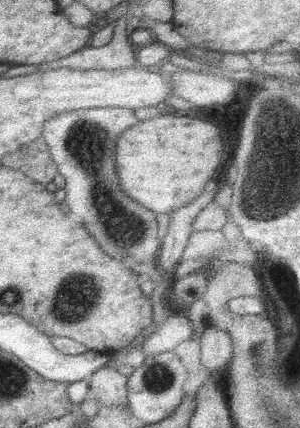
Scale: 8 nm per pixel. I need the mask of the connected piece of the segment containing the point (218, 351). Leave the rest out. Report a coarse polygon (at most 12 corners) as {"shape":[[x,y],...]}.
{"shape":[[216,325],[205,328],[200,358],[212,373],[229,364],[232,337]]}

